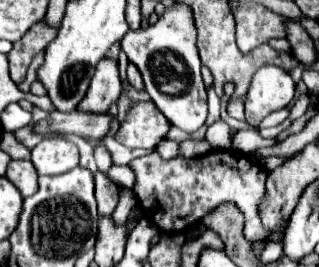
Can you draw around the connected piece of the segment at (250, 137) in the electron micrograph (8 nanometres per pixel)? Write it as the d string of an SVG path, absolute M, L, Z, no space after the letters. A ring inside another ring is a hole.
M236 130L234 132L234 146L232 152L246 156L248 152L256 150L256 148L264 148L274 144L276 140L264 140L256 130Z

